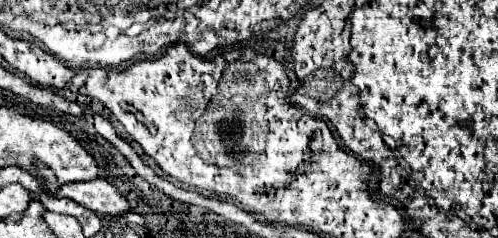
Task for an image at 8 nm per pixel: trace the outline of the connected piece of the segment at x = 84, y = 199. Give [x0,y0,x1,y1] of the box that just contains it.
[35,161,131,215]

